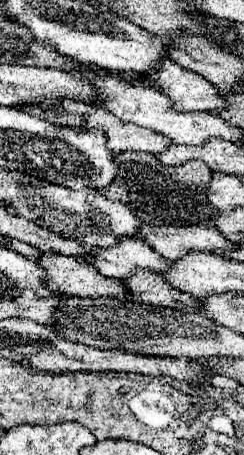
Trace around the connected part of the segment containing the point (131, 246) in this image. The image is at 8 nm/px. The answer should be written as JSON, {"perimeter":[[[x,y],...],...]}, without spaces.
{"perimeter":[[[122,237],[112,247],[96,247],[92,249],[84,261],[94,265],[100,273],[106,277],[122,279],[126,275],[132,275],[138,267],[148,269],[152,273],[162,273],[168,267],[168,259],[154,253],[152,247],[144,245],[142,241]]]}

